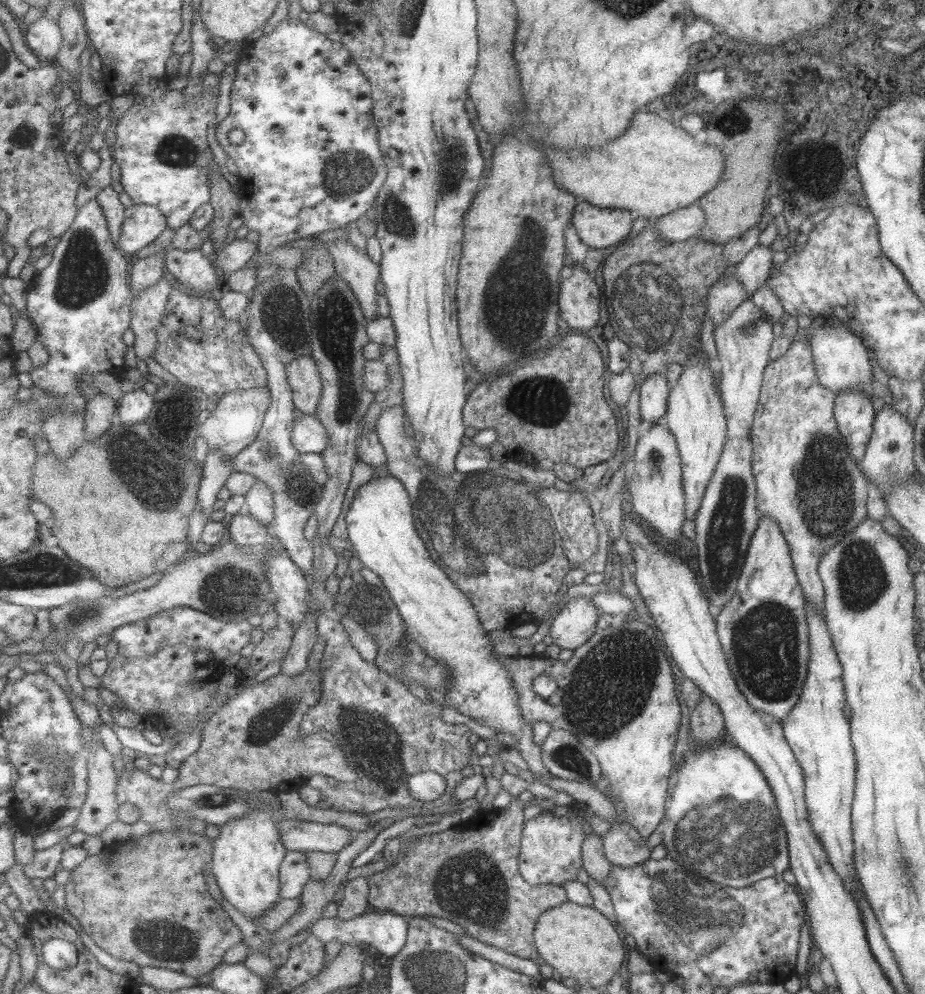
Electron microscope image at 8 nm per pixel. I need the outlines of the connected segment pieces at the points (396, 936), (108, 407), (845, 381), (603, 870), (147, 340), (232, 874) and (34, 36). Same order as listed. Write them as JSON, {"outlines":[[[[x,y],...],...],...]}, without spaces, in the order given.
{"outlines":[[[[373,909],[373,911],[352,920],[342,920],[338,916],[332,918],[322,917],[313,923],[310,935],[319,936],[327,944],[335,940],[339,940],[345,945],[352,944],[353,942],[367,942],[378,948],[381,954],[395,957],[401,954],[405,950],[405,946],[409,943],[410,929],[409,917],[396,912]]],[[[106,394],[95,396],[89,401],[86,414],[88,441],[98,440],[115,425],[119,408],[120,402]]],[[[821,325],[811,335],[809,343],[819,383],[836,394],[846,389],[864,391],[873,400],[874,406],[880,408],[886,405],[882,399],[873,396],[870,380],[872,378],[872,366],[868,361],[868,353],[863,340],[844,325],[830,328]]],[[[596,833],[587,835],[583,842],[584,870],[591,878],[605,885],[613,864],[606,858],[603,840]]],[[[164,279],[156,287],[135,296],[133,329],[136,331],[137,341],[134,347],[137,356],[142,360],[157,358],[160,329],[169,311],[173,291],[172,282]]],[[[255,810],[240,820],[233,820],[222,826],[222,833],[215,839],[215,860],[211,864],[214,868],[213,875],[218,877],[219,885],[224,891],[225,898],[233,906],[241,910],[249,919],[261,918],[277,906],[282,898],[281,868],[290,850],[286,848],[279,829],[279,822],[284,818],[275,810]]],[[[40,18],[29,28],[27,40],[41,58],[55,60],[62,49],[65,35],[59,21]]]]}

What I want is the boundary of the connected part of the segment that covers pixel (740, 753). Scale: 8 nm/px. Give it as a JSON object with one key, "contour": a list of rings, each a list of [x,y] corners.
{"contour":[[[726,737],[717,743],[715,746],[705,746],[696,750],[696,757],[694,762],[687,764],[684,762],[675,768],[678,773],[678,783],[673,792],[672,801],[668,811],[665,812],[665,817],[662,820],[663,826],[663,843],[667,846],[668,856],[672,857],[678,864],[684,868],[698,873],[710,879],[712,882],[723,884],[724,886],[732,888],[744,888],[754,884],[757,880],[765,879],[772,876],[782,875],[783,872],[789,869],[789,848],[787,847],[787,832],[779,817],[779,810],[777,809],[777,802],[773,795],[772,789],[758,769],[758,766],[740,747],[732,744]]]}

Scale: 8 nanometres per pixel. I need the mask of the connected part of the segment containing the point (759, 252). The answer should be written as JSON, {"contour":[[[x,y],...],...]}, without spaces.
{"contour":[[[759,243],[737,264],[736,274],[749,299],[753,292],[767,284],[772,270],[772,249]]]}

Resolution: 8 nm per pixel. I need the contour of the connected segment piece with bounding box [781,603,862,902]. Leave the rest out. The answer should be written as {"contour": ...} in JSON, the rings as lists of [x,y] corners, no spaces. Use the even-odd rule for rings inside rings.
{"contour":[[[806,603],[806,621],[810,633],[806,680],[798,702],[787,712],[781,724],[785,739],[804,772],[804,791],[810,822],[827,850],[830,864],[834,865],[834,870],[841,876],[847,891],[857,902],[862,889],[859,888],[860,881],[855,867],[851,819],[857,760],[851,739],[850,720],[844,714],[847,698],[843,666],[837,658],[826,620],[820,613],[812,603]]]}

